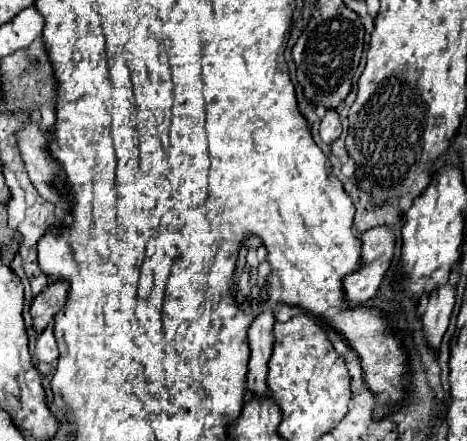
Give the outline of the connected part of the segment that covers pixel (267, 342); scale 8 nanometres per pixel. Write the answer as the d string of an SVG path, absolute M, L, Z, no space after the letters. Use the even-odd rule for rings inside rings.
M266 310L250 324L250 332L248 332L250 362L248 362L246 384L248 384L248 390L256 396L268 396L266 374L268 374L268 360L274 344L274 334L272 334L274 322L276 322L274 312Z

